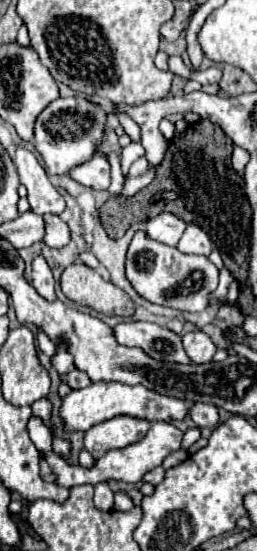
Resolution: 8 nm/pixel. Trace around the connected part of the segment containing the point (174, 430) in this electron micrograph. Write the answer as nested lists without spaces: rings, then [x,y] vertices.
[[[31,418],[27,428],[29,428],[29,436],[31,436],[33,444],[37,446],[39,452],[43,452],[47,464],[57,474],[57,484],[61,484],[65,488],[73,488],[73,486],[79,486],[79,484],[97,484],[97,482],[103,482],[103,480],[123,480],[123,482],[139,484],[141,478],[149,470],[161,466],[161,462],[169,454],[173,454],[175,450],[181,448],[181,438],[183,438],[183,432],[177,426],[173,426],[169,422],[153,422],[143,440],[139,440],[139,442],[127,446],[127,448],[121,448],[121,450],[109,450],[103,458],[97,460],[97,464],[93,468],[83,468],[83,466],[71,466],[63,458],[59,458],[59,456],[55,456],[51,452],[51,434],[49,434],[47,426],[39,418]]]

